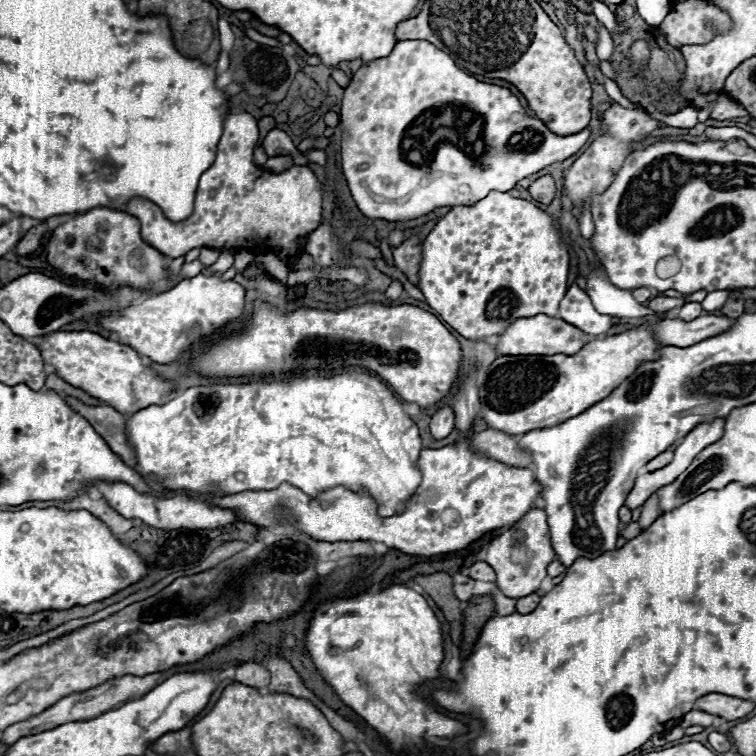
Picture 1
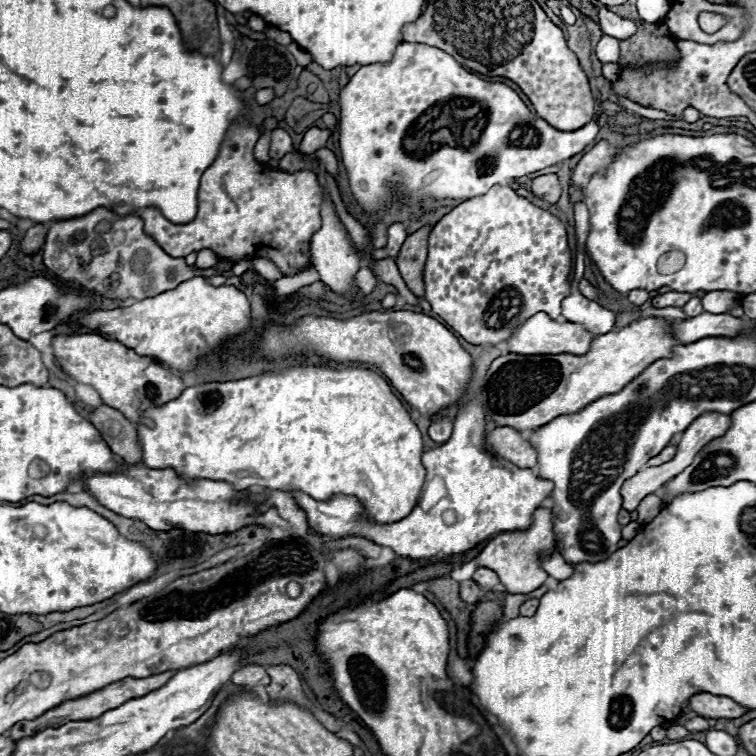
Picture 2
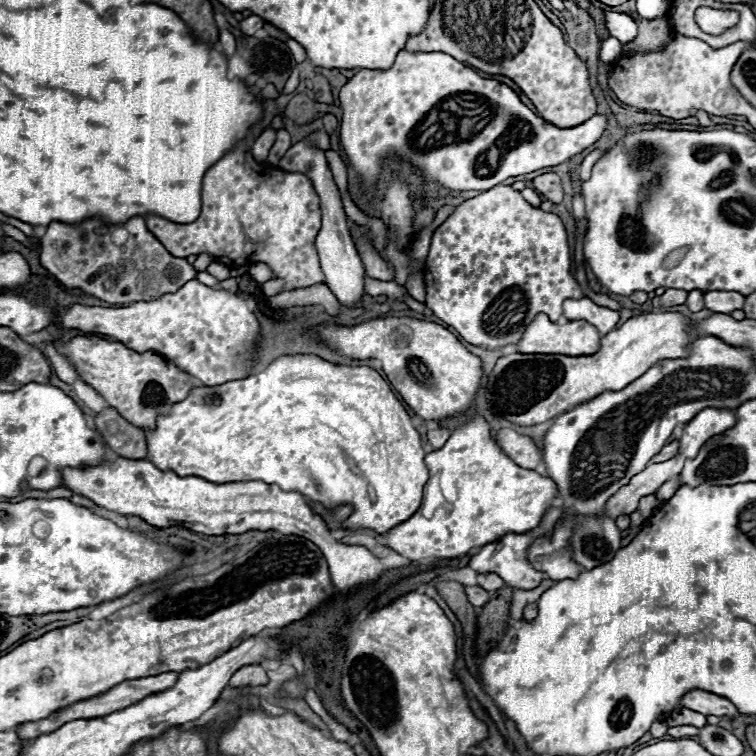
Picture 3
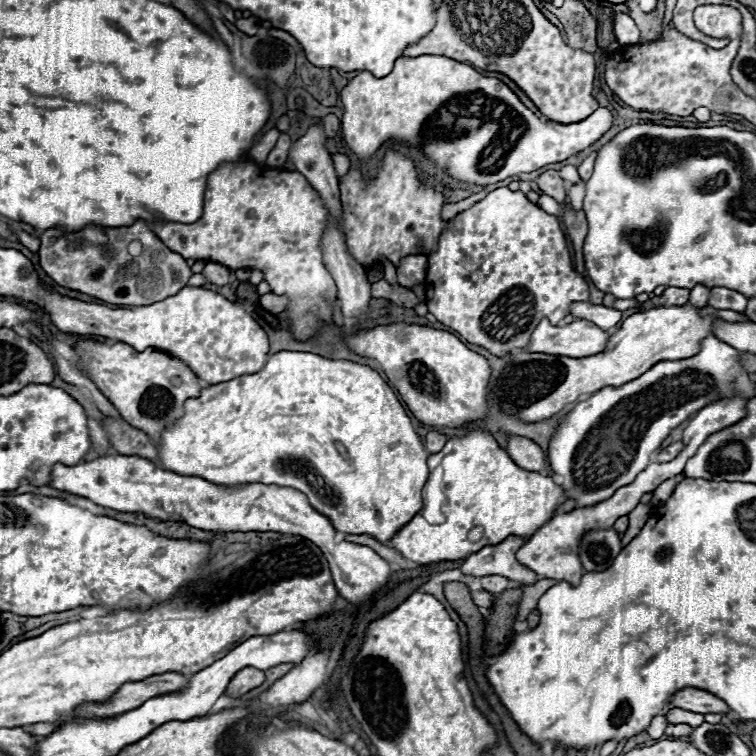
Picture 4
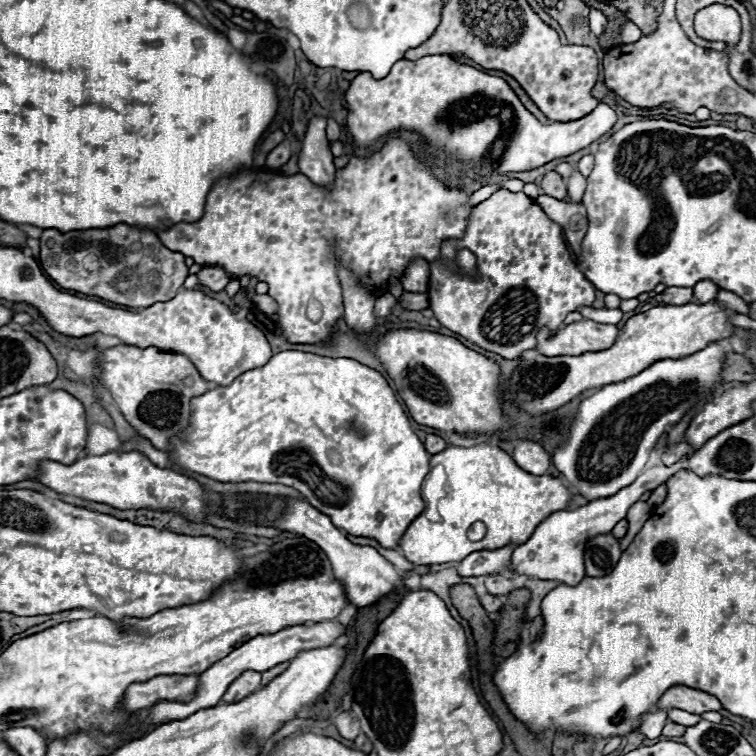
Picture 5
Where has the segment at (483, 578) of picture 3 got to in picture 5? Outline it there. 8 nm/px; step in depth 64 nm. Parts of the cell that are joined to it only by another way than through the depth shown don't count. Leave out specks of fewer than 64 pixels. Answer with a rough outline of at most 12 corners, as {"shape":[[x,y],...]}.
{"shape":[[492,574],[484,586],[492,596],[506,596],[514,590],[510,578]]}

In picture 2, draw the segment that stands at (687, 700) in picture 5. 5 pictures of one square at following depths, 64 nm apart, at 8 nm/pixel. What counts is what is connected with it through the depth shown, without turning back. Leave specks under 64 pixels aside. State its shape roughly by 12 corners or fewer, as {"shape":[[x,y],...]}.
{"shape":[[692,696],[688,708],[706,718],[740,718],[748,708],[728,696]]}

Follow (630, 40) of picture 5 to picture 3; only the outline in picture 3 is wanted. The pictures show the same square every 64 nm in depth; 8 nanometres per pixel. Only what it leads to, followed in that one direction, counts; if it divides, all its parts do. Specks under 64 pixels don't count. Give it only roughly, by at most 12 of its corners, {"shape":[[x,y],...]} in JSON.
{"shape":[[606,12],[606,28],[622,44],[636,38],[636,22],[628,14]]}

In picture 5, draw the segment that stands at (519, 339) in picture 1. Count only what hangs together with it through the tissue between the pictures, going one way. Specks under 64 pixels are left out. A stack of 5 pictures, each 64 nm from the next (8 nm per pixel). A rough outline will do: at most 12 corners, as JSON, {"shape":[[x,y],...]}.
{"shape":[[580,320],[542,328],[544,356],[580,356],[612,346],[618,326]]}

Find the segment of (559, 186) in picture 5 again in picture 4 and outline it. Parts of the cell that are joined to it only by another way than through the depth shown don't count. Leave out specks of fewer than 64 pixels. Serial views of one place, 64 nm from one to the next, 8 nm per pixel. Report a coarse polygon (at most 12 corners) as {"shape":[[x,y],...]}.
{"shape":[[558,172],[540,174],[536,184],[546,196],[564,202],[564,180]]}

